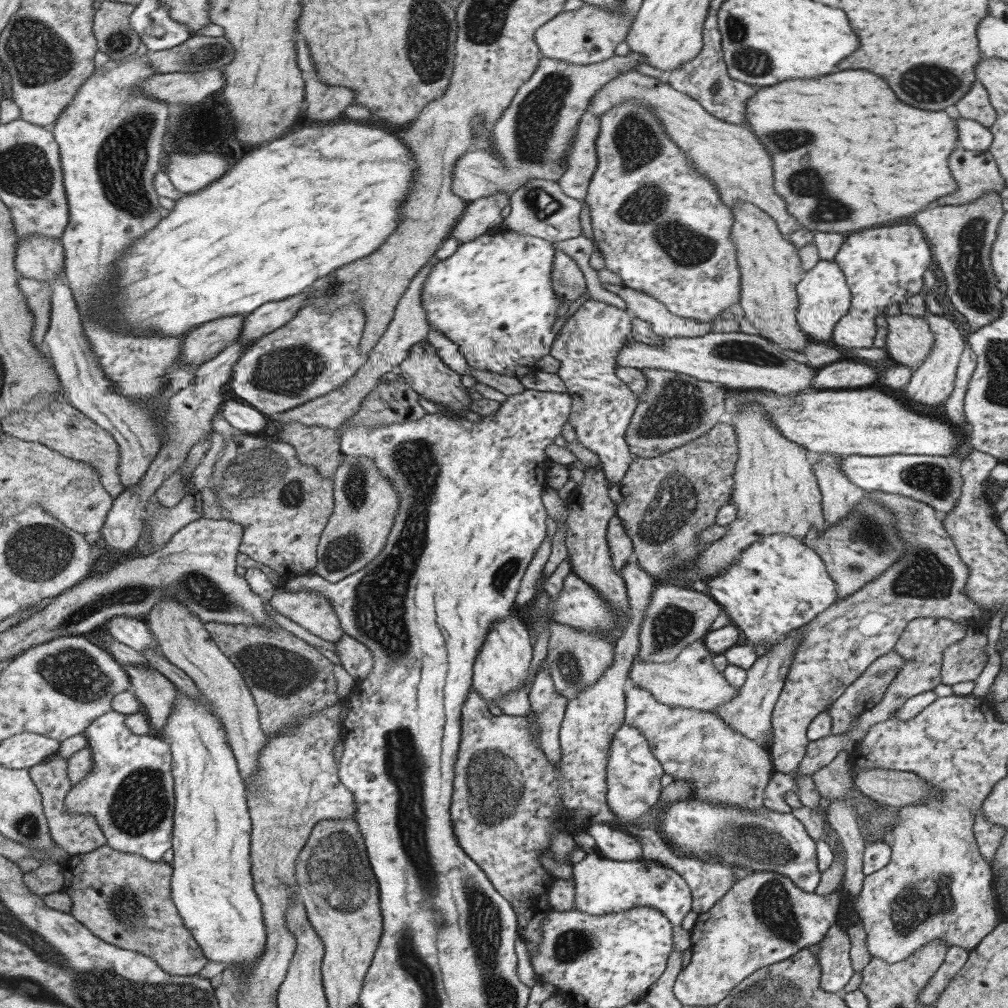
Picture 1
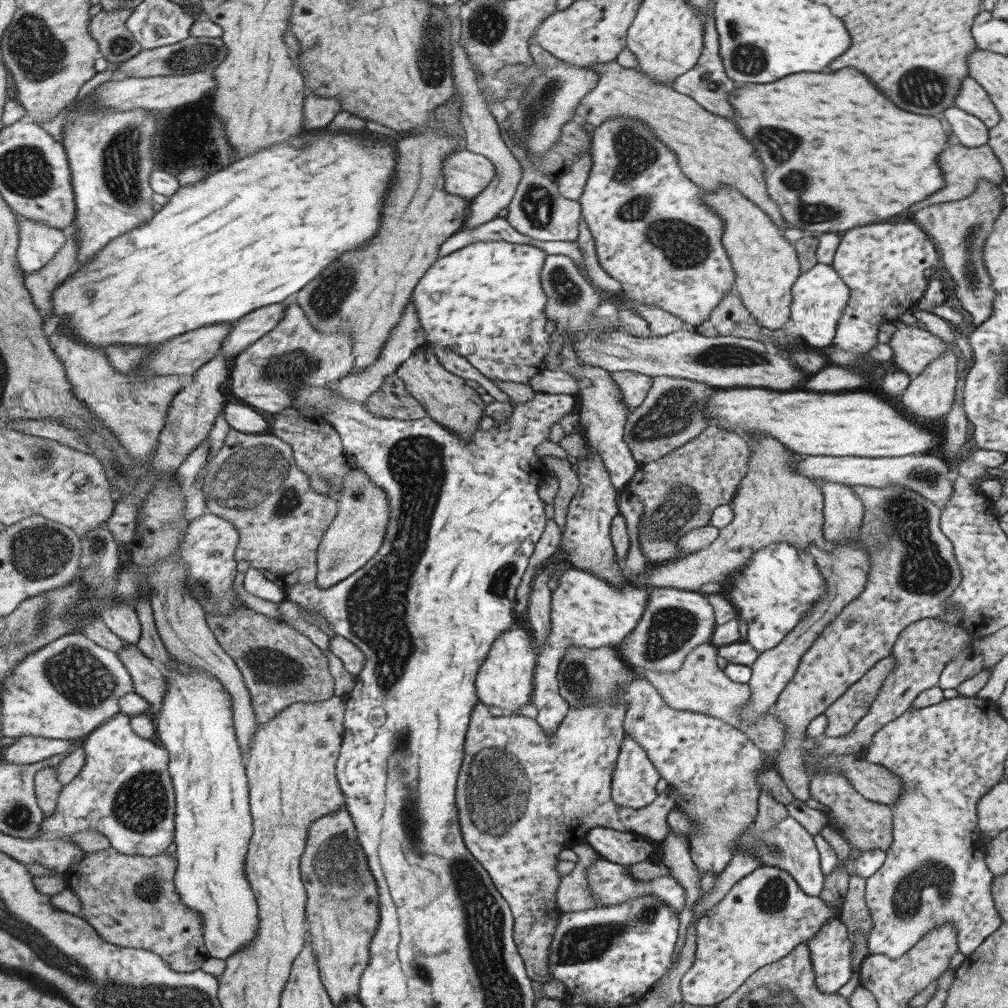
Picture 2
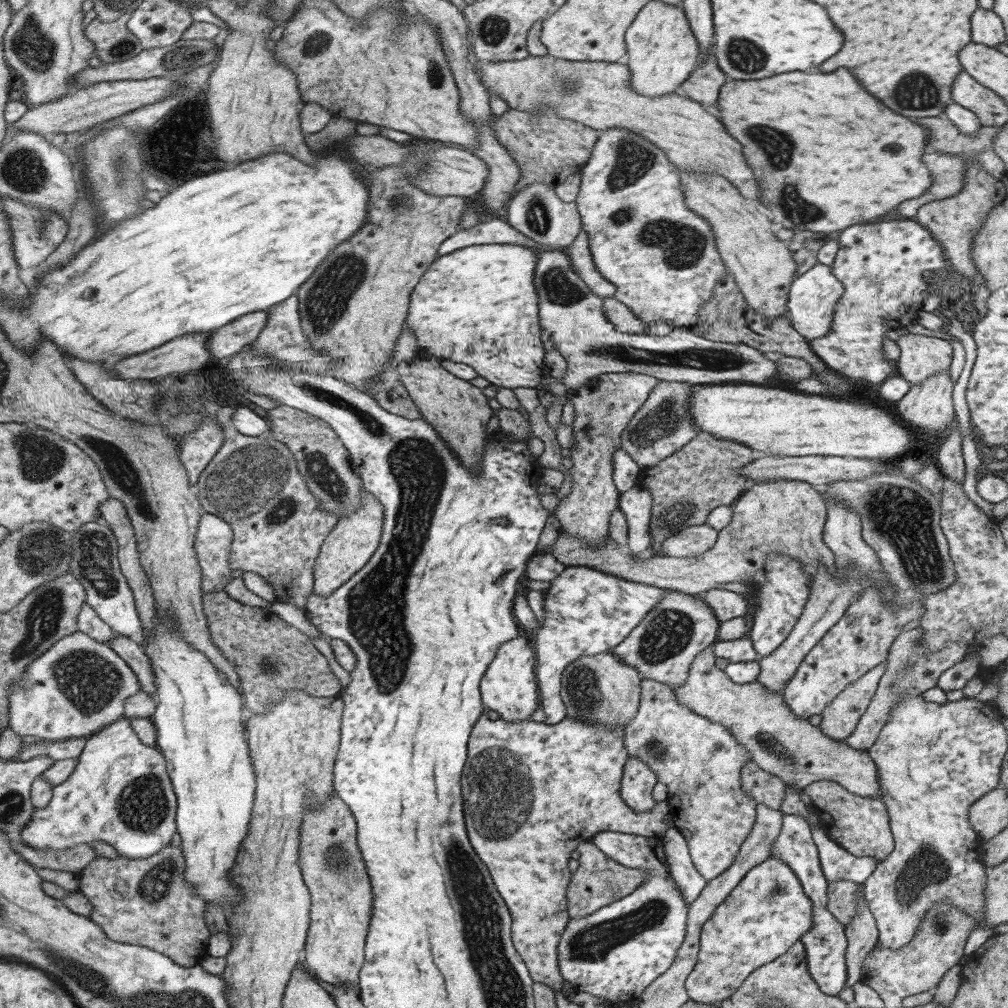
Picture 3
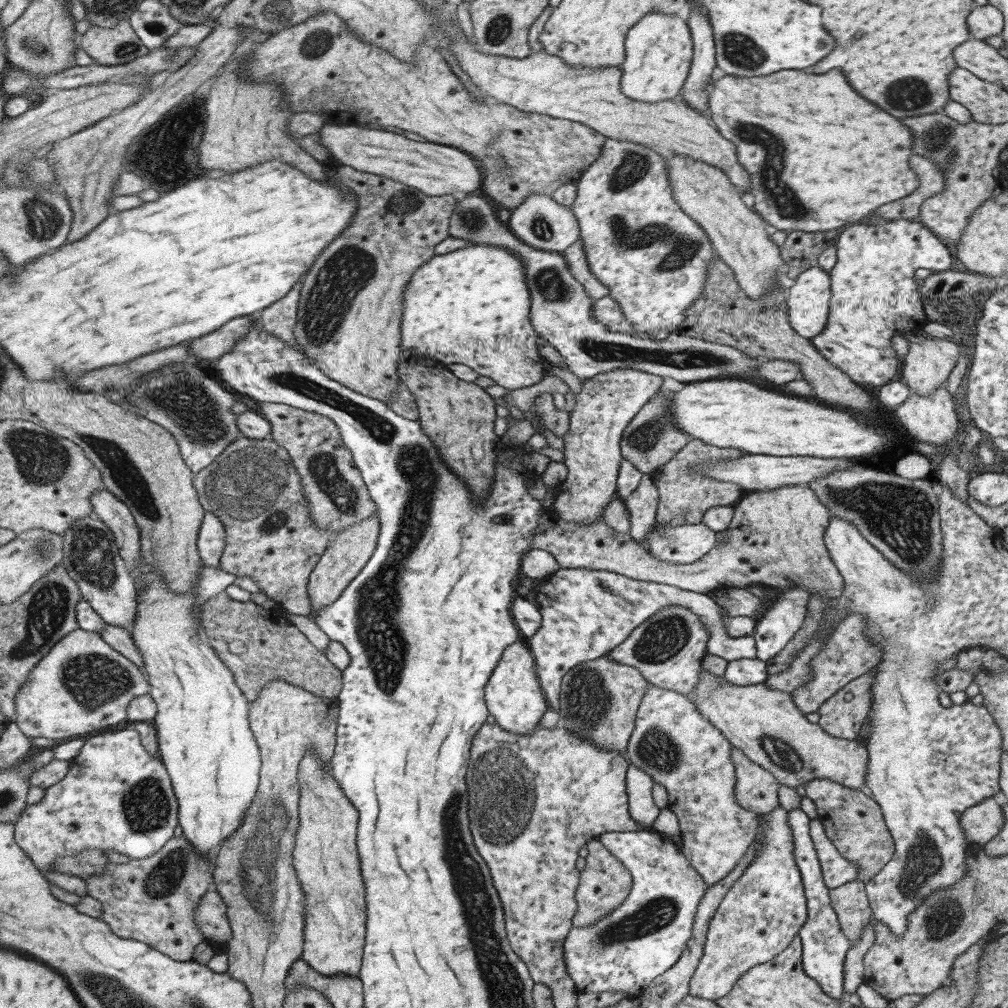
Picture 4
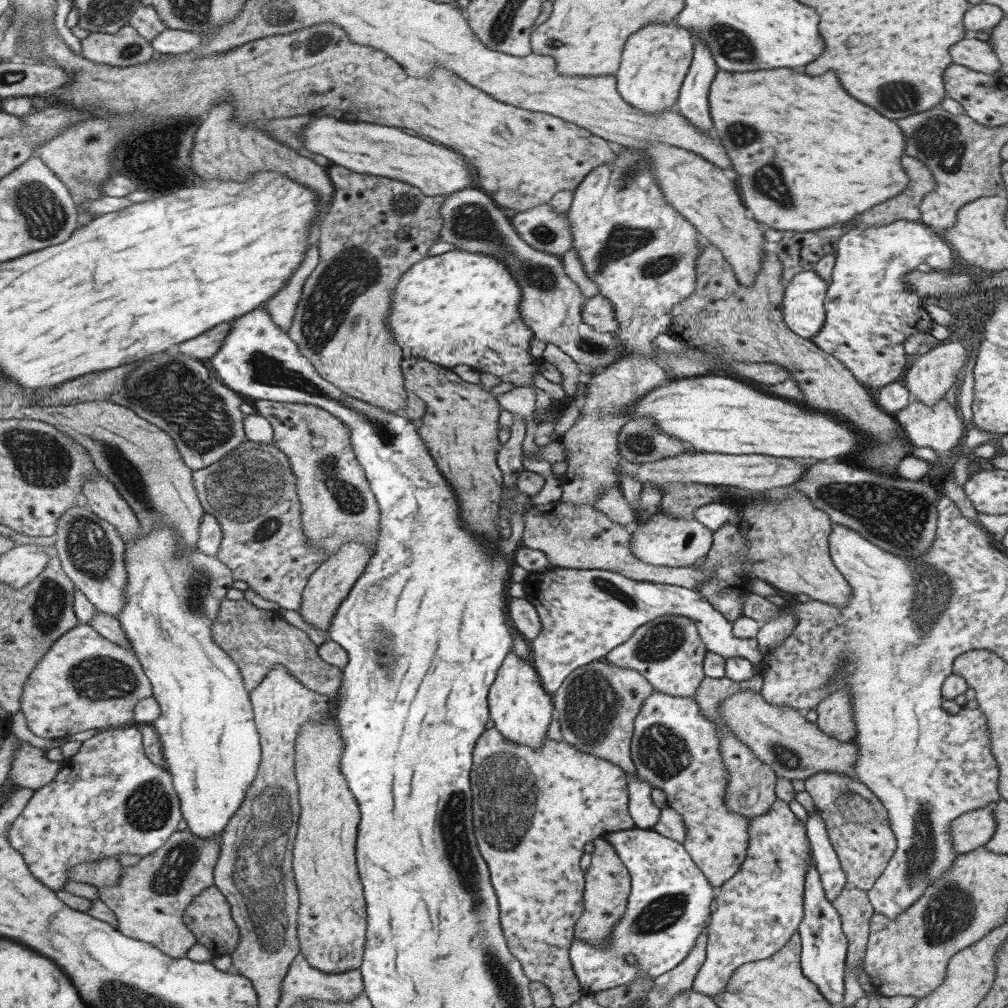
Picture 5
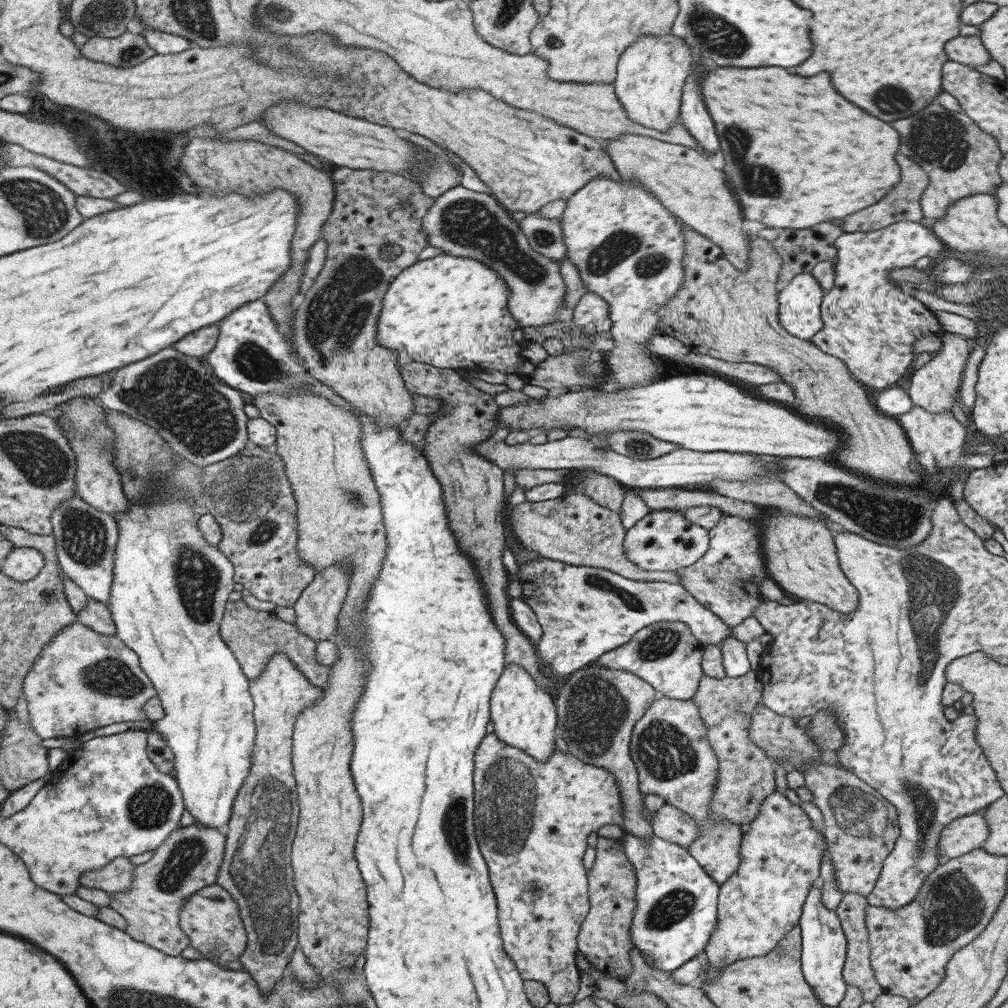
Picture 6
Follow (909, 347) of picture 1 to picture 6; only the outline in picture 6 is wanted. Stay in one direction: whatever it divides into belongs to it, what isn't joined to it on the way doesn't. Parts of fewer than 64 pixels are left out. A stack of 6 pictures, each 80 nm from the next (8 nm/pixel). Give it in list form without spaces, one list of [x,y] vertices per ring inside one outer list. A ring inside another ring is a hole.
[[[946,333],[943,337],[941,351],[935,356],[929,357],[927,363],[923,364],[919,369],[912,370],[909,378],[909,388],[907,388],[907,396],[913,405],[937,414],[950,411],[953,401],[958,400],[958,390],[966,358],[970,354],[967,350],[967,342],[963,340],[960,334]]]

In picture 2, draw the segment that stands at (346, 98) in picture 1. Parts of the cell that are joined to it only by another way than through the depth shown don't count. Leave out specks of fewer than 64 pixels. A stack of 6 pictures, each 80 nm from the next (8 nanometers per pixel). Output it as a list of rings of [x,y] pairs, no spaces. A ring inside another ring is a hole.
[[[307,90],[303,99],[302,128],[304,131],[324,130],[339,112],[341,104],[338,98],[321,98]]]

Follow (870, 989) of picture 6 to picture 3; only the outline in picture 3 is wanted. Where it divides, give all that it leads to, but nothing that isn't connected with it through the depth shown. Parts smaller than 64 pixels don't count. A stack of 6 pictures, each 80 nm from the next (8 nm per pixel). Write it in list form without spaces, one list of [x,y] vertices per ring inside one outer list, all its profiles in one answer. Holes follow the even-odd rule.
[[[836,880],[835,882],[826,883],[826,909],[844,927],[858,914],[856,890],[858,890],[858,883],[849,882],[848,880]]]

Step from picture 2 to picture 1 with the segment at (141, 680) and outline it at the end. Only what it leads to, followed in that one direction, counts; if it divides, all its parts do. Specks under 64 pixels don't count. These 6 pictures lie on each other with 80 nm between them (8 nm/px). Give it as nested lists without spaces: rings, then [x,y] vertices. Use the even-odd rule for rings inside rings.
[[[125,663],[131,679],[131,692],[144,705],[152,734],[165,730],[169,716],[175,708],[177,690],[174,684],[153,667]]]

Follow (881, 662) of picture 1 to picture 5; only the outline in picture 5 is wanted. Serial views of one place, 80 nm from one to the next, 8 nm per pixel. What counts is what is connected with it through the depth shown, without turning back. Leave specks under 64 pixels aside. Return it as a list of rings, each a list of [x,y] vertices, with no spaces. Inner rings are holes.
[[[846,688],[825,697],[815,708],[817,718],[814,722],[821,733],[837,742],[850,742],[854,739],[854,720],[852,719],[852,700]]]

